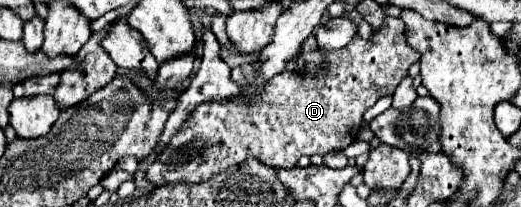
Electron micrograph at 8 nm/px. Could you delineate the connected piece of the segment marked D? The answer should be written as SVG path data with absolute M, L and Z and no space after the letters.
M385 18L385 24L373 32L371 40L353 38L349 46L333 52L323 52L327 56L325 66L321 66L321 74L307 78L293 72L277 74L277 78L271 78L265 84L265 90L261 96L257 96L257 102L243 106L235 100L223 98L217 102L203 102L193 112L191 118L185 120L183 128L171 138L171 142L165 146L161 154L145 168L145 178L153 186L163 184L177 184L177 182L203 182L209 180L213 174L245 162L249 156L259 158L263 164L273 168L293 168L295 162L305 156L325 156L333 150L345 150L349 144L355 142L361 120L367 108L371 108L381 96L391 96L393 90L399 86L399 82L407 76L409 66L415 64L421 54L413 50L407 44L405 38L405 24L401 18Z

